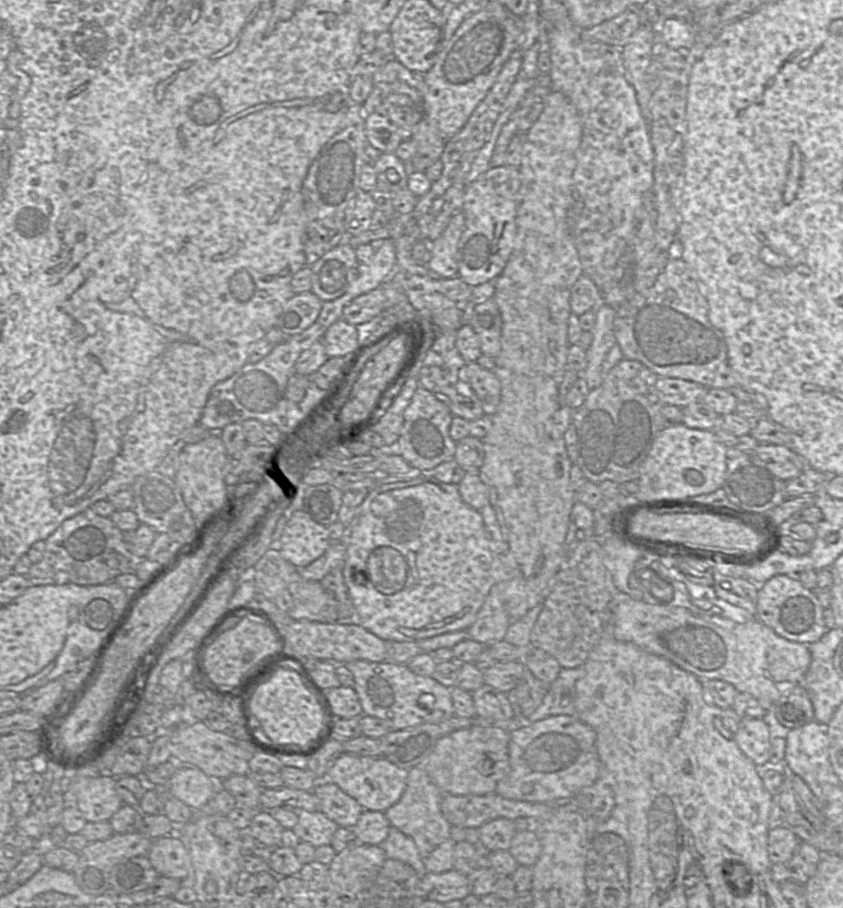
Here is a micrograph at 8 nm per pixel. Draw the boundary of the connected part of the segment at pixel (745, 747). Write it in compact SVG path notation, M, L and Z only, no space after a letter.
M741 718L734 738L741 751L756 766L760 769L769 766L771 737L763 718Z

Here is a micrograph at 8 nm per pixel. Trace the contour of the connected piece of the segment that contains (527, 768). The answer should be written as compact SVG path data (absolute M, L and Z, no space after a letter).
M557 715L551 716L537 722L531 723L528 726L521 727L519 729L513 730L510 732L510 741L509 741L509 767L507 774L498 782L495 794L502 796L506 799L532 802L532 803L546 803L553 802L556 800L563 800L568 798L581 790L582 788L592 785L599 777L601 764L600 759L596 750L596 733L595 731L586 723L582 722L575 715Z

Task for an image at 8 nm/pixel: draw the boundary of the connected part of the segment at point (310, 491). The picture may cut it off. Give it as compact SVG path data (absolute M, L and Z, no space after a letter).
M330 483L311 486L304 493L303 510L316 522L328 526L338 521L343 494Z

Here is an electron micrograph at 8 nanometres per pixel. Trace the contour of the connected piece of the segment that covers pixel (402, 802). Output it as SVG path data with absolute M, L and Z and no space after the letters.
M422 766L409 770L406 788L400 800L384 813L392 826L411 837L427 872L442 873L453 869L453 850L456 842L450 836L450 823L441 811L444 793Z

